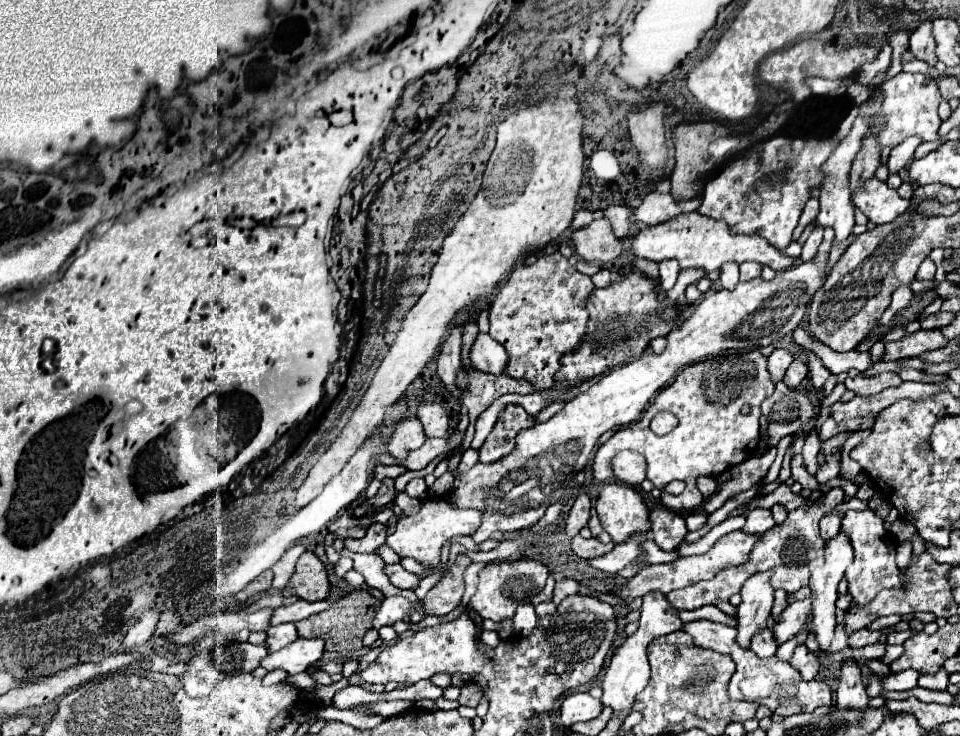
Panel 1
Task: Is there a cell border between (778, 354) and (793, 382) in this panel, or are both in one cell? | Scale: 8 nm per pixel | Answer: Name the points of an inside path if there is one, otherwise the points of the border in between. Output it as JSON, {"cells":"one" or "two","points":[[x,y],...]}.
{"cells":"two","points":[[782,381],[783,376],[787,371],[787,368],[789,368],[791,362],[794,362],[796,358]]}

